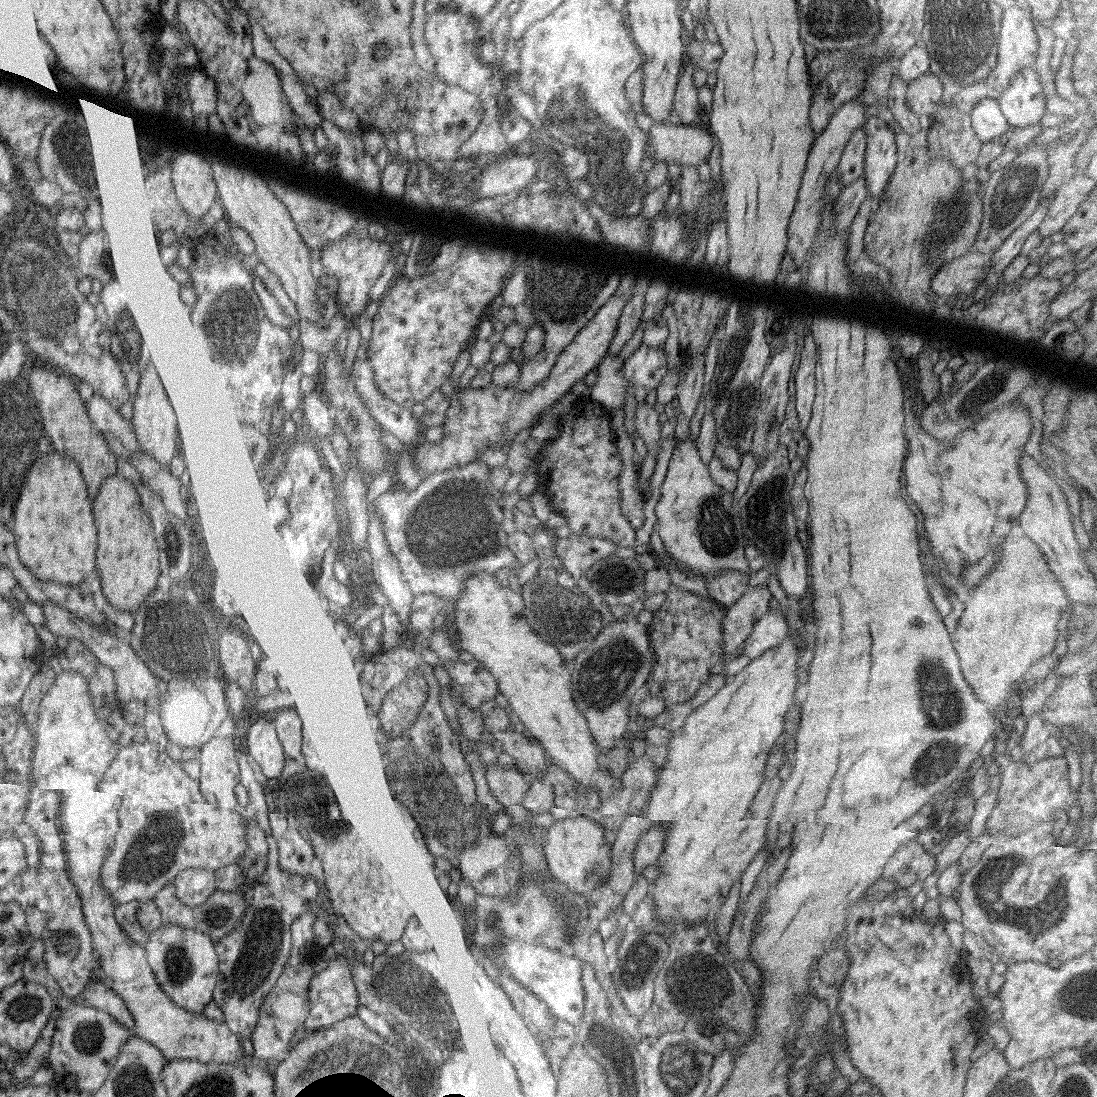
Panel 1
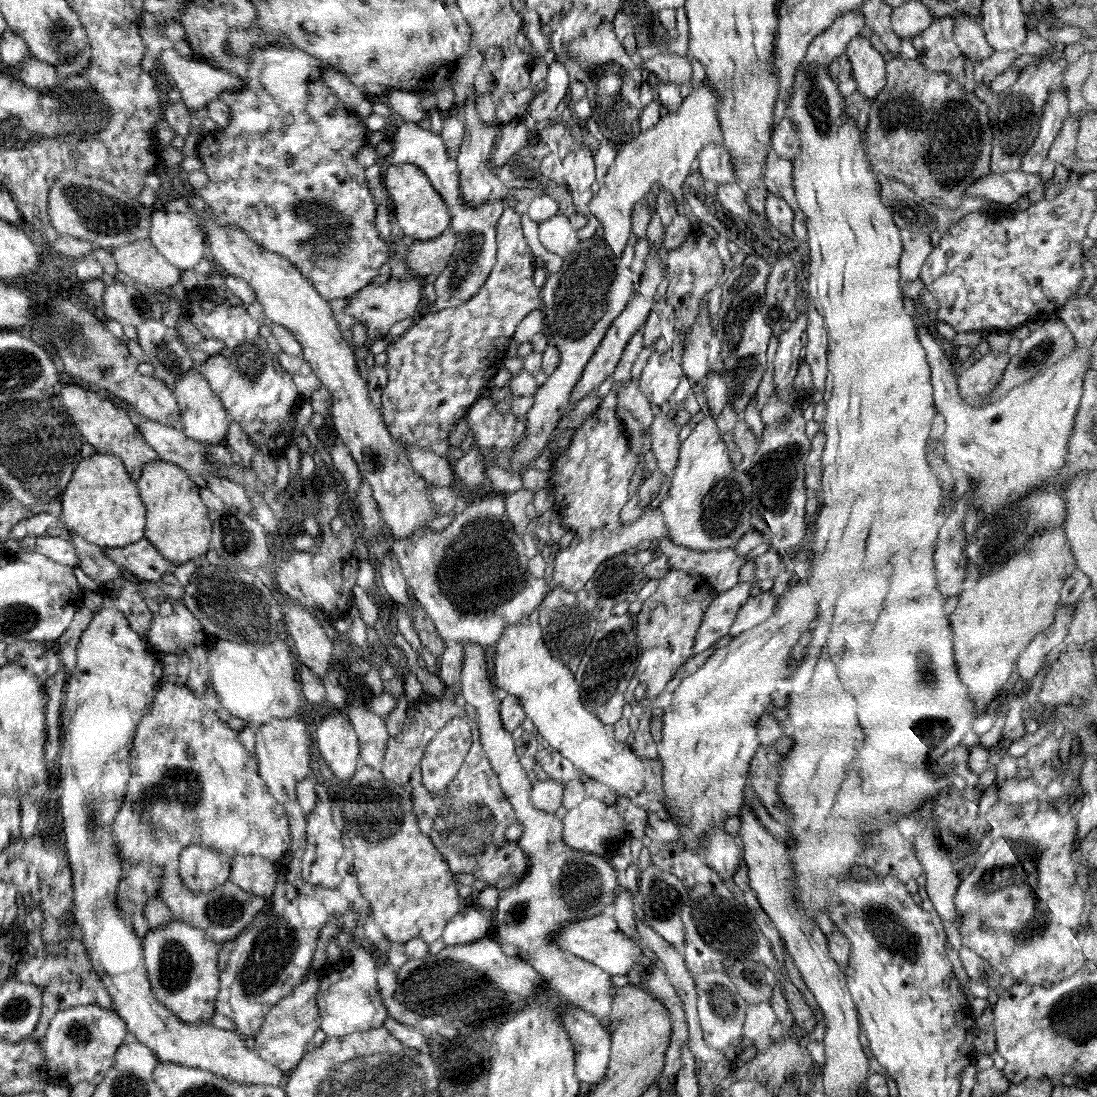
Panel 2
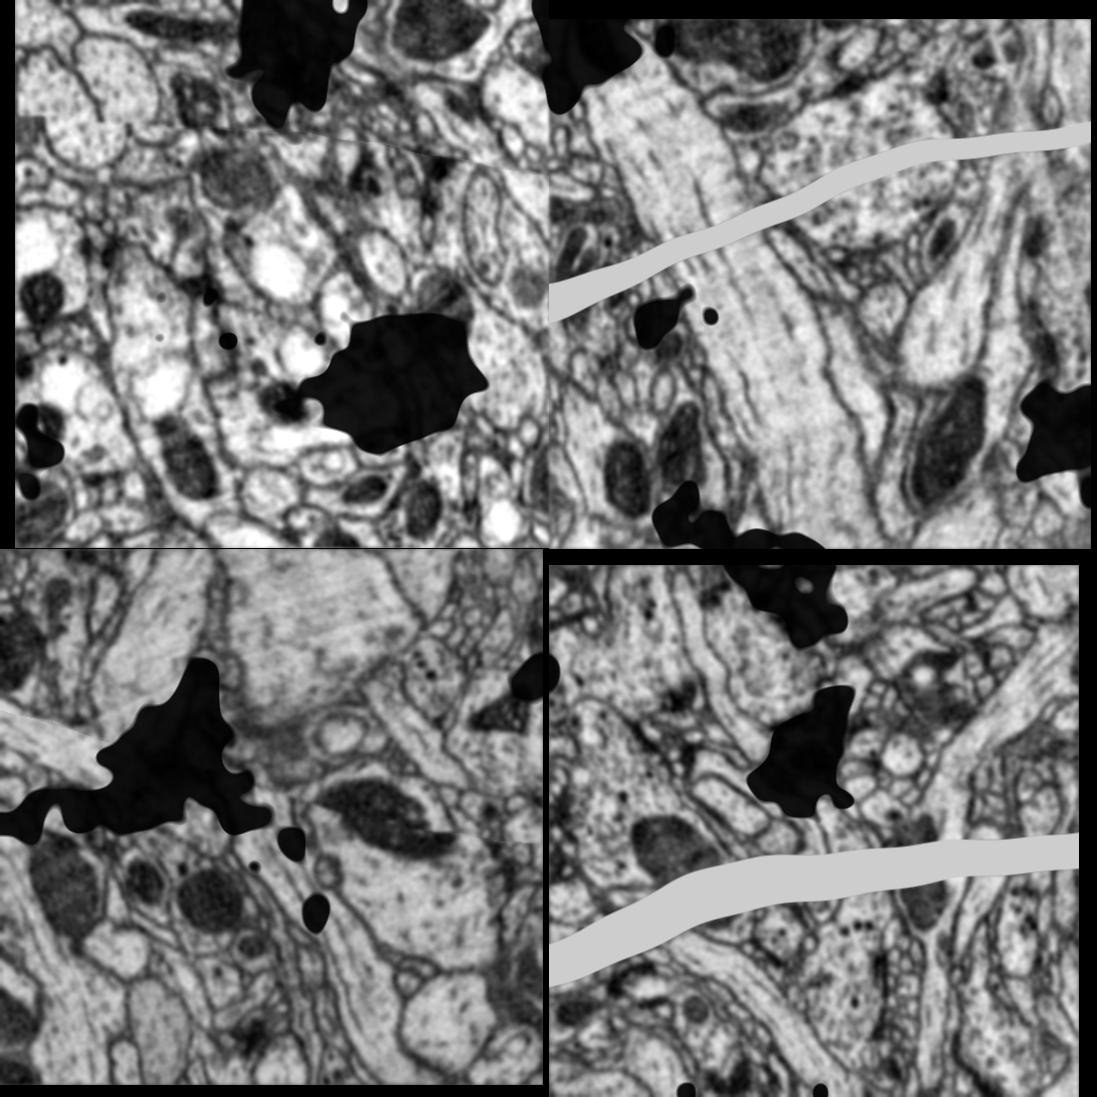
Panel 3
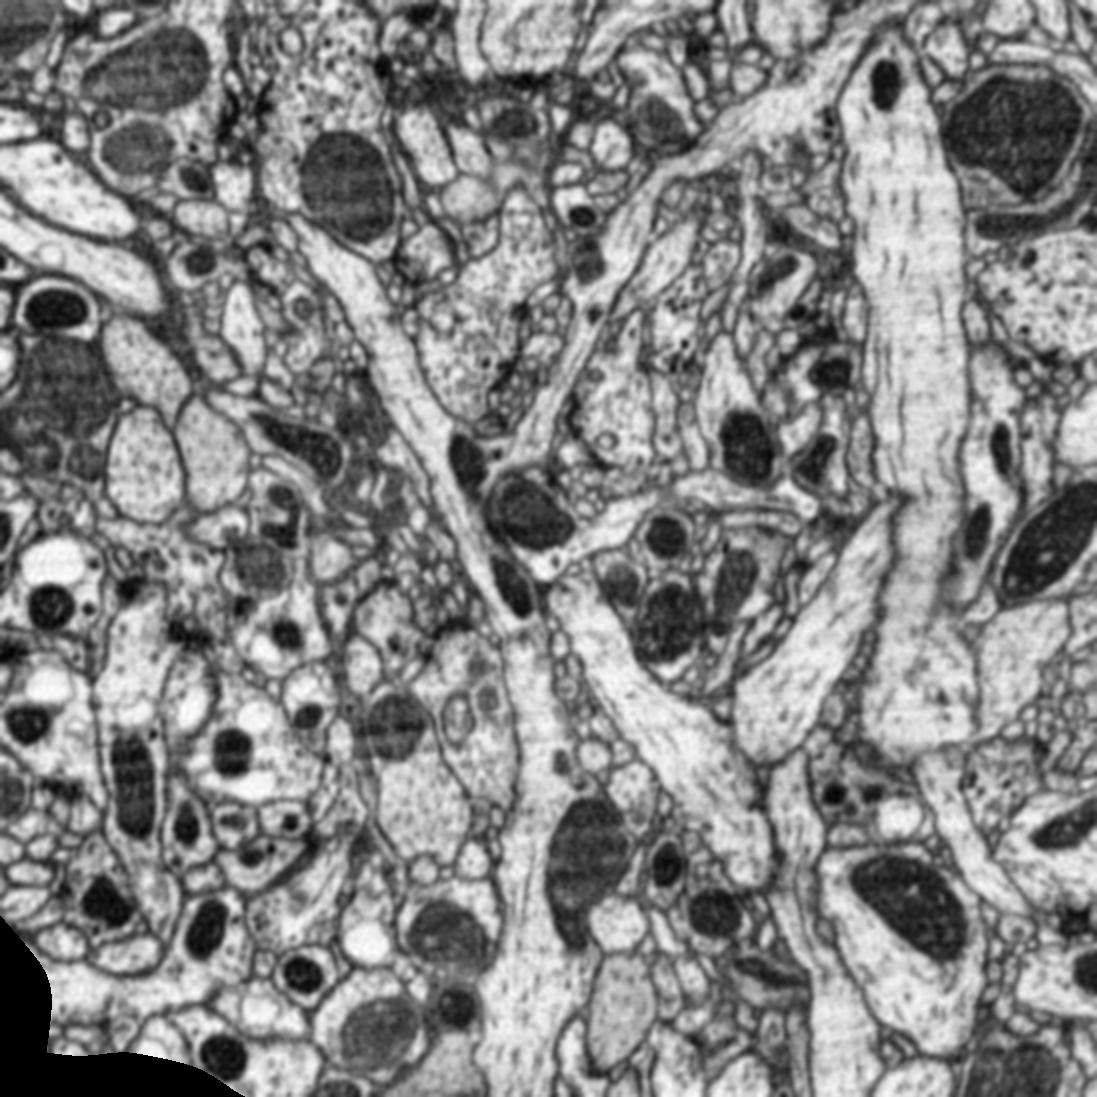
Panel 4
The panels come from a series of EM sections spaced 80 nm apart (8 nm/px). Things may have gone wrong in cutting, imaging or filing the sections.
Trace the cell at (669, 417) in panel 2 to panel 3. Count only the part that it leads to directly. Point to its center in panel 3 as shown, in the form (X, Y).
(557, 462)

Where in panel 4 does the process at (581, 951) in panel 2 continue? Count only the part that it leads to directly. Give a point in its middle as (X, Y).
(618, 924)

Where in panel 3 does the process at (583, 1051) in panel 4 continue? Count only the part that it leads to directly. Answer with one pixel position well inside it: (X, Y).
(126, 1068)

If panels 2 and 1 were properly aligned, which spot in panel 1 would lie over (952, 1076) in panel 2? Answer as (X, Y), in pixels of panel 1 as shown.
(951, 1061)

